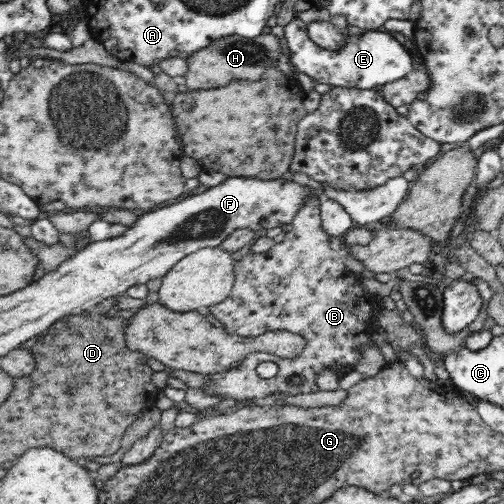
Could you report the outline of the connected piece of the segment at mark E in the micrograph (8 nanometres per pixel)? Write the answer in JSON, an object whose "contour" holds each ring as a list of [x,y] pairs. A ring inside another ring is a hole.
{"contour":[[[293,19],[284,27],[284,35],[290,47],[290,66],[296,71],[302,71],[314,78],[316,83],[331,85],[332,87],[354,89],[378,89],[384,84],[395,82],[404,78],[413,69],[414,57],[408,53],[404,45],[400,44],[392,32],[366,31],[360,35],[347,35],[344,48],[332,52],[320,48],[310,37],[306,30],[306,22]]]}

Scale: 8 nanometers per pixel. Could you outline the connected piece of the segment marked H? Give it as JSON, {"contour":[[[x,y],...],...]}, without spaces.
{"contour":[[[236,34],[213,40],[208,46],[193,52],[187,60],[187,71],[181,82],[186,83],[189,91],[208,90],[226,86],[230,80],[250,80],[258,82],[268,66],[275,66],[281,55],[280,39],[273,34],[260,34],[254,38]]]}

